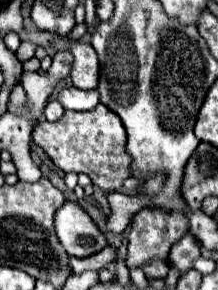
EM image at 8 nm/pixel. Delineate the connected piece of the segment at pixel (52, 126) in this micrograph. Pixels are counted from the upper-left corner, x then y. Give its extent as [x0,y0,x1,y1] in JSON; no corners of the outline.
[32,105,131,191]

